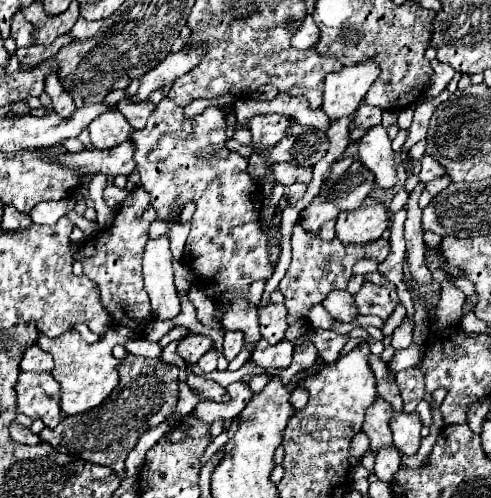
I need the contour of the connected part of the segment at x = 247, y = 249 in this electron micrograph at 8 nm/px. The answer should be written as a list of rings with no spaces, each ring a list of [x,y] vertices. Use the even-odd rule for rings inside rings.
[[[164,98],[154,108],[146,126],[132,130],[128,138],[134,144],[140,184],[150,192],[160,220],[166,220],[178,204],[196,202],[184,262],[200,280],[226,288],[218,298],[218,306],[226,310],[222,326],[244,332],[244,344],[254,352],[260,340],[260,324],[256,306],[250,306],[244,296],[254,280],[268,280],[272,276],[272,266],[268,260],[268,240],[260,228],[262,190],[246,170],[248,160],[226,148],[226,112],[208,108],[196,118],[184,118],[182,108]]]

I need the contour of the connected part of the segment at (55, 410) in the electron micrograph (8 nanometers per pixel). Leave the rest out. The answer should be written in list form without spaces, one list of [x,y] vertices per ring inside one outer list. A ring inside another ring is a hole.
[[[20,372],[16,386],[16,410],[34,420],[42,420],[44,426],[56,428],[62,420],[60,412],[60,384],[56,384],[50,372]]]

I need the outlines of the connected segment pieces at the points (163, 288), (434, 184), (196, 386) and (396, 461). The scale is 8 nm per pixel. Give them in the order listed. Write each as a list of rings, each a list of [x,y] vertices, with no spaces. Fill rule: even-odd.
[[[168,236],[146,242],[144,248],[144,288],[150,296],[158,320],[178,316],[180,300],[172,278],[172,252]]]
[[[446,176],[428,182],[426,188],[424,188],[424,192],[422,192],[422,196],[420,196],[420,208],[426,208],[426,204],[430,204],[430,200],[432,200],[436,194],[440,194],[450,182],[452,182],[452,180],[446,178]]]
[[[190,374],[186,382],[188,382],[188,386],[190,386],[192,390],[198,390],[204,400],[212,400],[212,402],[226,402],[226,400],[228,400],[226,388],[220,386],[220,384],[216,384],[214,380],[208,380],[208,378],[204,378],[204,376]]]
[[[392,446],[392,448],[382,448],[382,452],[376,454],[376,466],[374,466],[374,474],[382,480],[382,482],[392,482],[392,476],[398,472],[400,468],[400,460],[402,454]]]

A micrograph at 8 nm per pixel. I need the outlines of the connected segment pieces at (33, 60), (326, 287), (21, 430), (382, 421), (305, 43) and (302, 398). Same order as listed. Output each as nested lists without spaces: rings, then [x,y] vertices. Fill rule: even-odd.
[[[64,34],[64,36],[58,36],[58,40],[54,40],[50,46],[40,46],[40,44],[34,44],[34,46],[26,46],[26,48],[18,48],[18,60],[22,66],[38,66],[40,62],[56,56],[56,52],[64,46],[72,42],[72,34]]]
[[[300,224],[294,226],[292,234],[292,264],[280,282],[284,294],[284,304],[288,308],[288,324],[304,324],[312,306],[322,304],[324,296],[332,290],[344,290],[352,278],[352,266],[362,258],[384,260],[390,252],[390,244],[384,238],[372,240],[370,244],[342,244],[338,238],[334,242],[324,242],[314,234],[302,232]]]
[[[18,422],[10,424],[10,436],[12,436],[12,440],[16,440],[20,444],[38,444],[40,442],[40,436],[32,434],[30,428],[26,428],[26,426],[18,424]]]
[[[382,396],[374,400],[374,404],[366,410],[366,420],[364,420],[364,432],[370,436],[370,448],[378,452],[382,446],[392,444],[392,432],[390,432],[389,422],[393,415],[393,408]]]
[[[306,16],[302,28],[292,36],[292,46],[298,48],[298,50],[304,50],[304,48],[312,48],[318,40],[318,28],[312,20],[312,16]]]
[[[298,386],[294,392],[292,392],[292,396],[290,396],[290,402],[296,410],[300,410],[300,408],[304,408],[309,400],[309,394],[302,388],[302,386]]]

